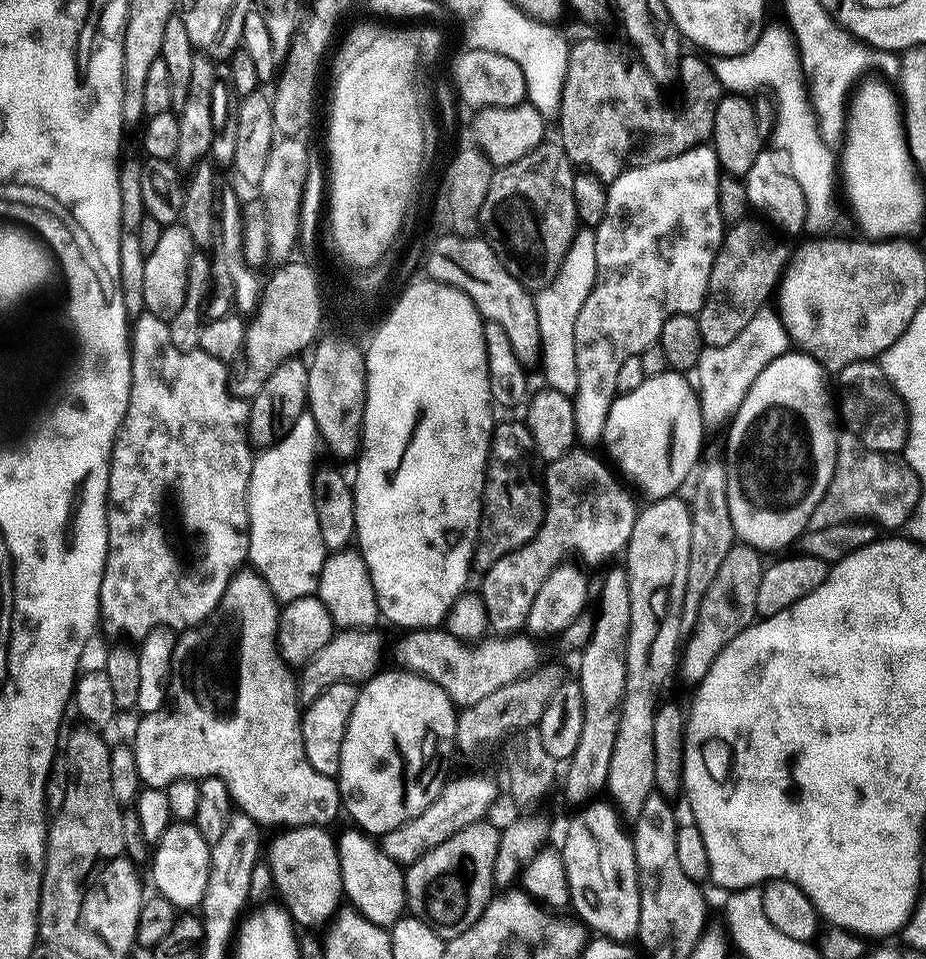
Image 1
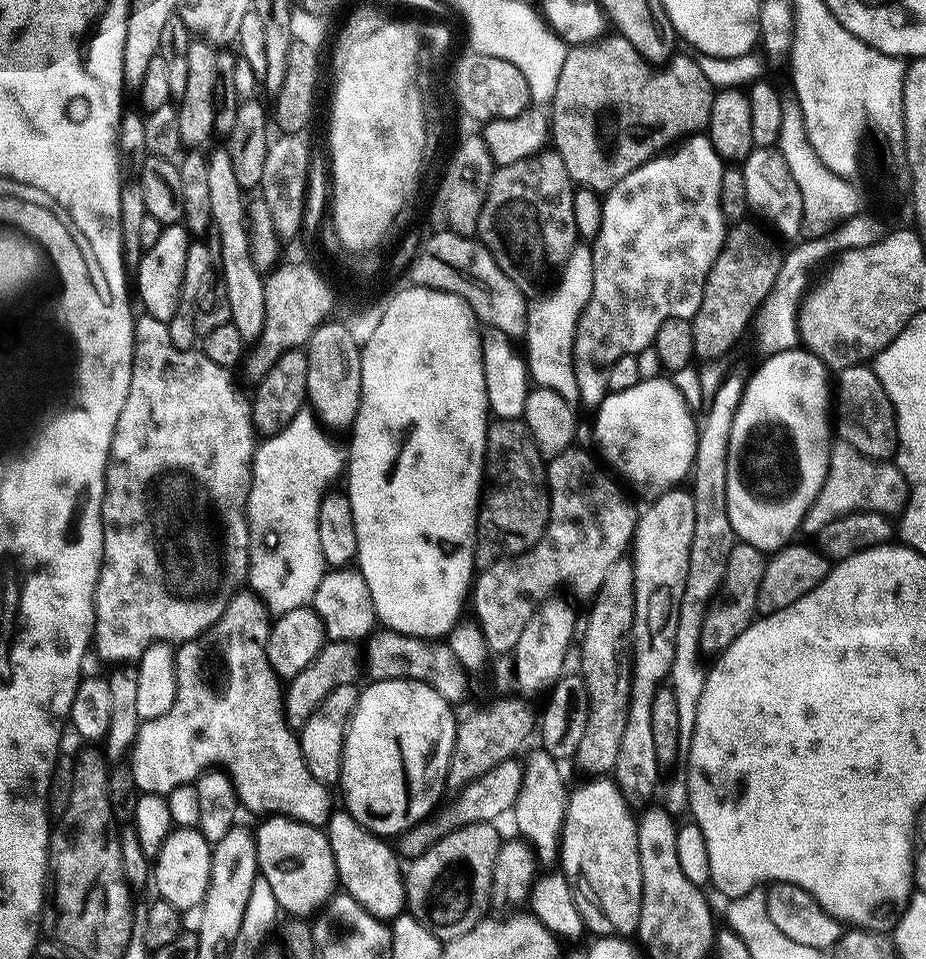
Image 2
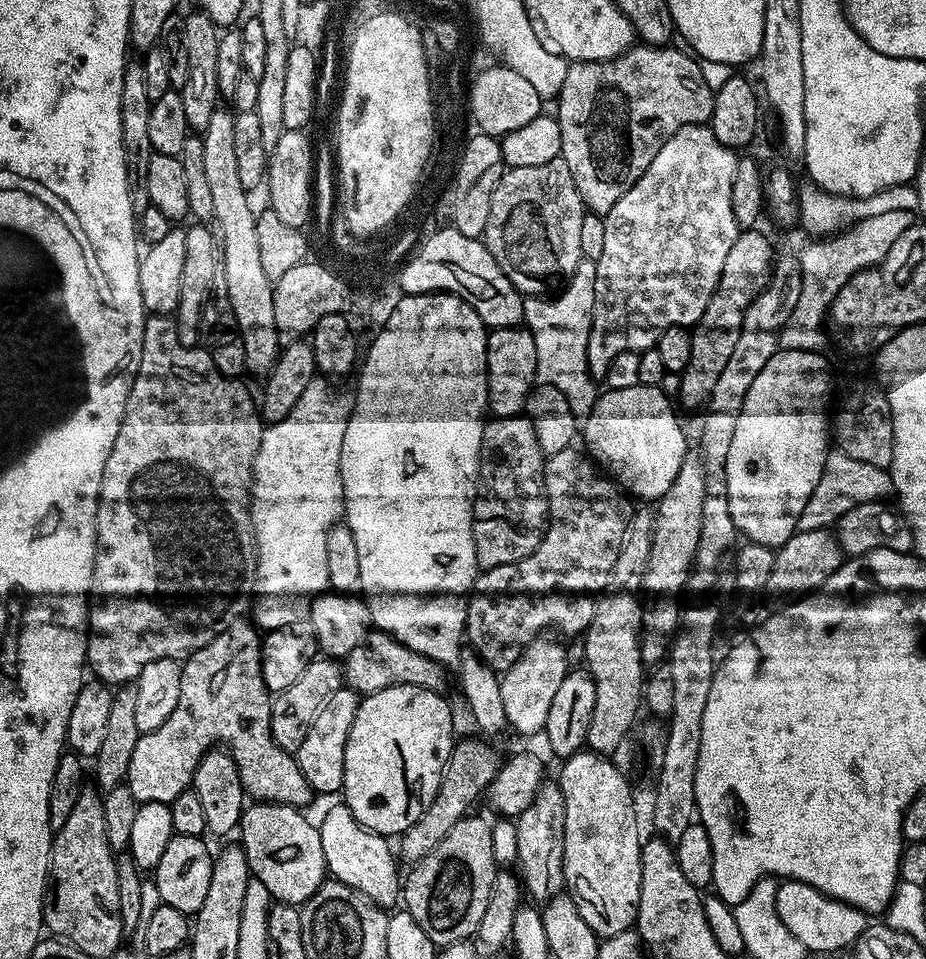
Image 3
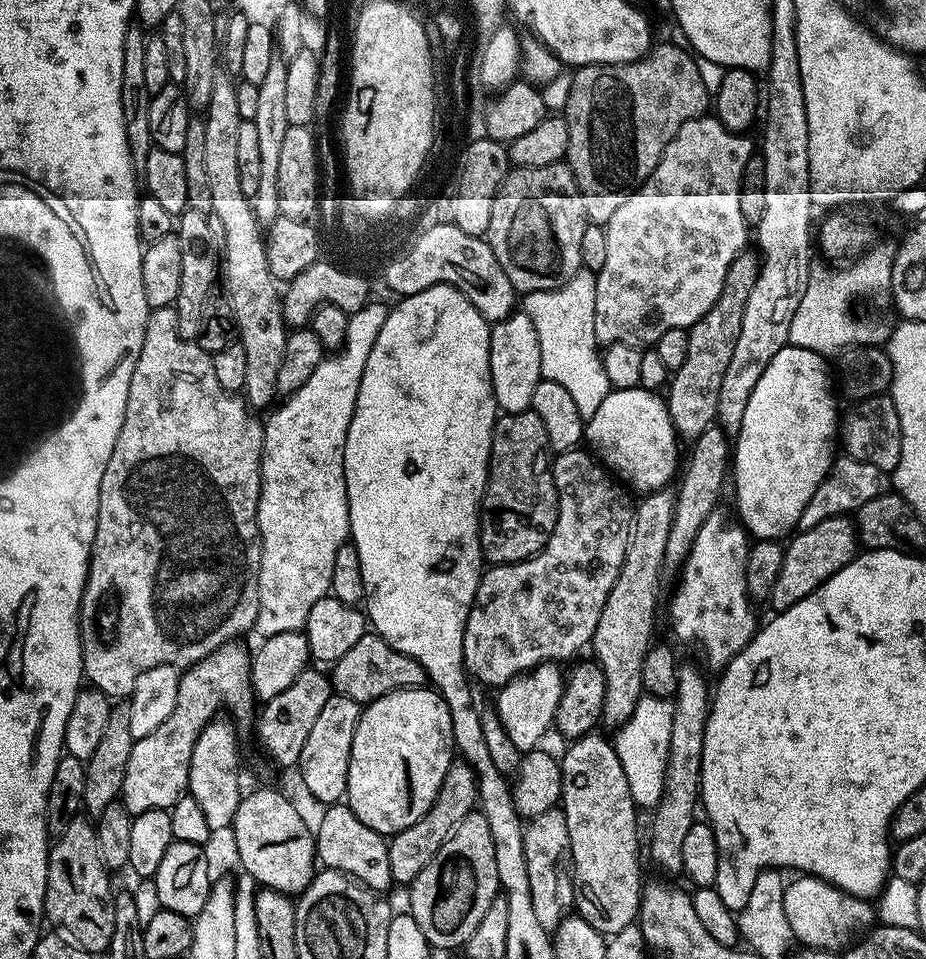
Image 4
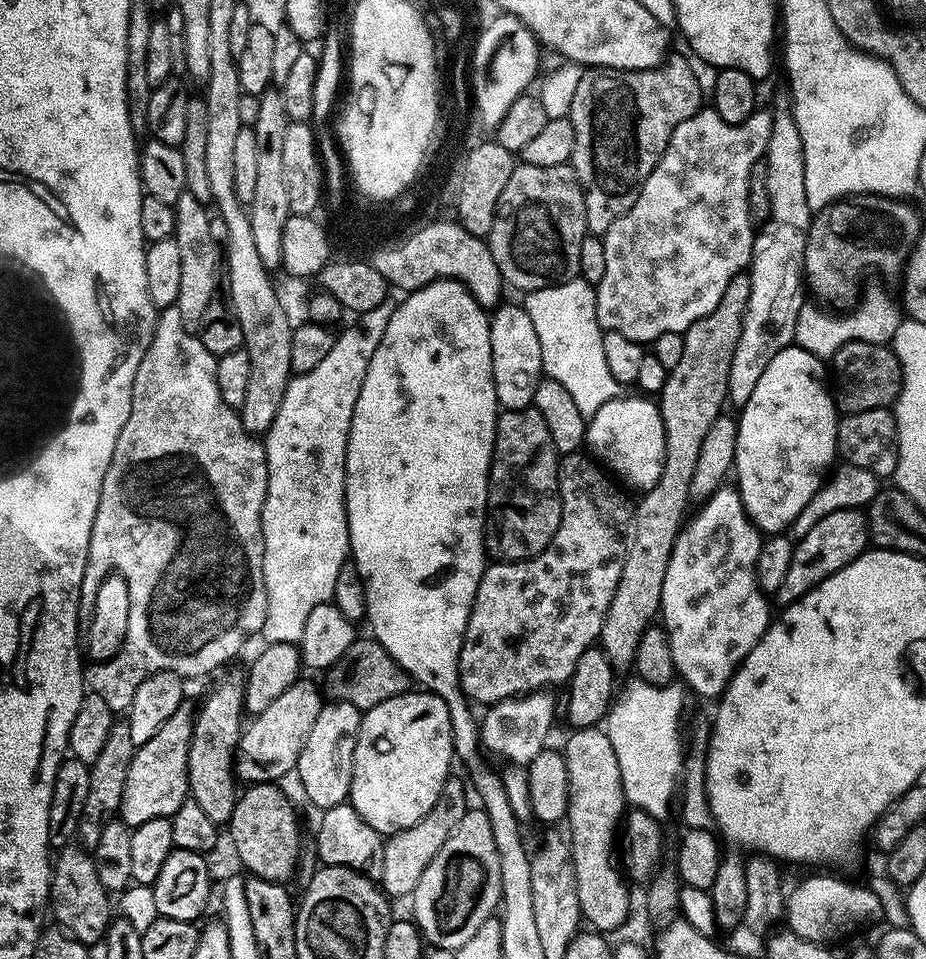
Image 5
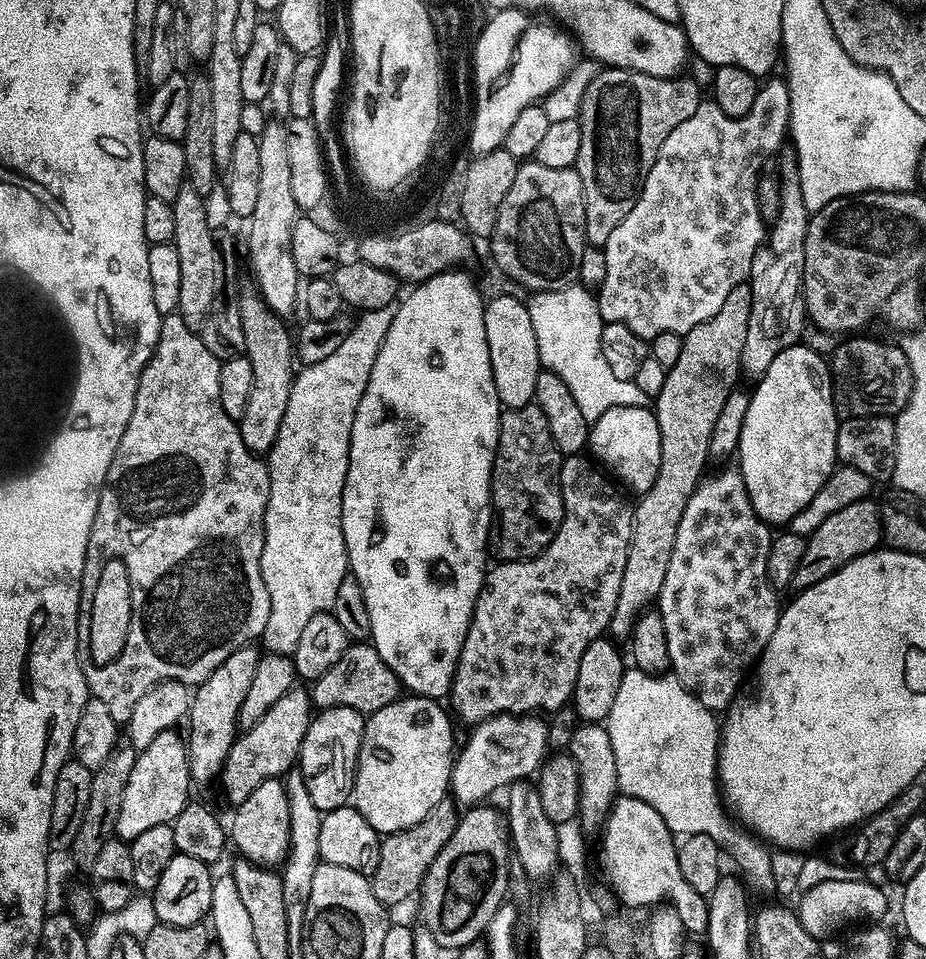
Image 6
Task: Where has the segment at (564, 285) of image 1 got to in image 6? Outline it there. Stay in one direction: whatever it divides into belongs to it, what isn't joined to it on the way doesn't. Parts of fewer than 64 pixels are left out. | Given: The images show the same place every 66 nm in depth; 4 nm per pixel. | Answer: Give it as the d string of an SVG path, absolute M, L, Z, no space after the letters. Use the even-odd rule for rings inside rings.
M573 282L549 292L533 291L529 296L532 297L527 297L526 303L530 322L534 322L540 363L570 386L570 394L574 394L574 402L578 402L582 418L586 418L588 425L598 422L598 418L602 418L606 410L614 410L614 406L649 407L650 398L638 390L636 381L618 378L606 363L600 341L606 321L600 317L600 301L593 289Z

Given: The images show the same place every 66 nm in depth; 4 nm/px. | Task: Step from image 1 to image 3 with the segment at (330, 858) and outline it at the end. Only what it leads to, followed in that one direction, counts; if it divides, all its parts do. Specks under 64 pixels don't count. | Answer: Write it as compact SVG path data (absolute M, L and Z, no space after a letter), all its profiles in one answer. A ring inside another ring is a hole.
M252 802L245 807L238 829L239 847L248 859L248 871L281 904L302 906L326 879L326 858L322 854L320 829L289 804Z

